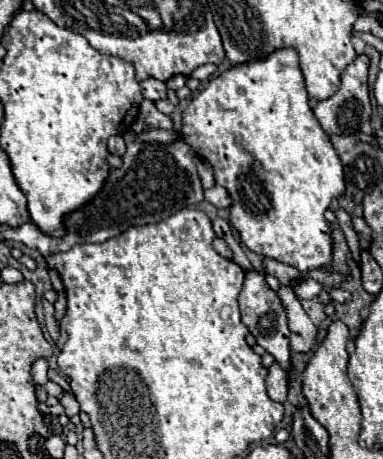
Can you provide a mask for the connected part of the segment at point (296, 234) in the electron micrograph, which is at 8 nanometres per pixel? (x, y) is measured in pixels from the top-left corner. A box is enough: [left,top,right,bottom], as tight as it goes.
[181,48,345,272]

